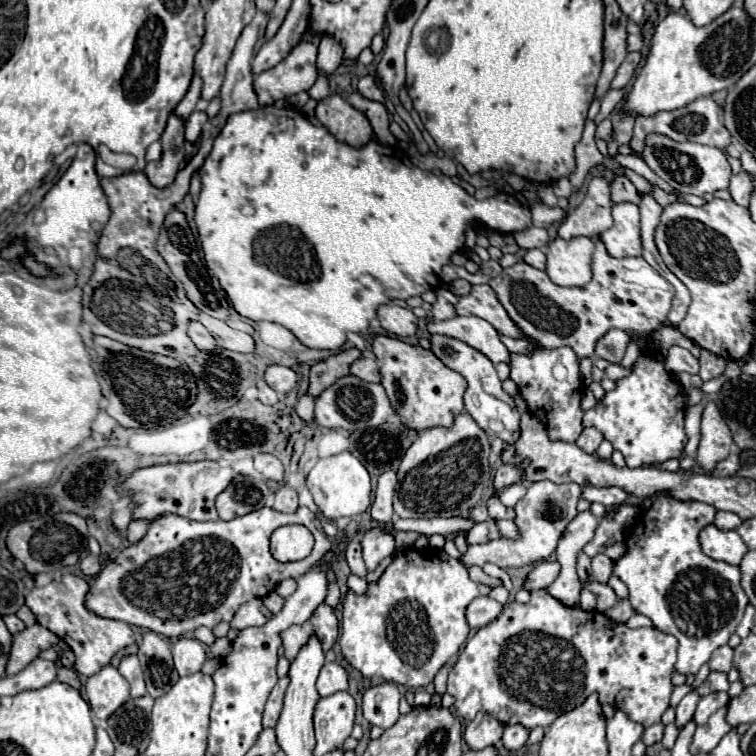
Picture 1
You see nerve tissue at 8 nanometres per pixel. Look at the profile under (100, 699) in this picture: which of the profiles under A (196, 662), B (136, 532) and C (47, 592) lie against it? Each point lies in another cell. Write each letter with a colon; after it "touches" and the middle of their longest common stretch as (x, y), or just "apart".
A: apart
B: apart
C: touches (98, 671)

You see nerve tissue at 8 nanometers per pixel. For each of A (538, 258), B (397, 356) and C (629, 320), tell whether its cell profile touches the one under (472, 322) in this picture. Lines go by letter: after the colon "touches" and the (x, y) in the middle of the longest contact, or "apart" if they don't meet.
A: apart
B: apart
C: touches (503, 343)

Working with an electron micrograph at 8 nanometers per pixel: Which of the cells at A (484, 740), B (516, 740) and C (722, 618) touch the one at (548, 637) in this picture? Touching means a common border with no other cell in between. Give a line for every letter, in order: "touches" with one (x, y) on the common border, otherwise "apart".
A: touches (491, 715)
B: touches (517, 724)
C: touches (674, 638)

